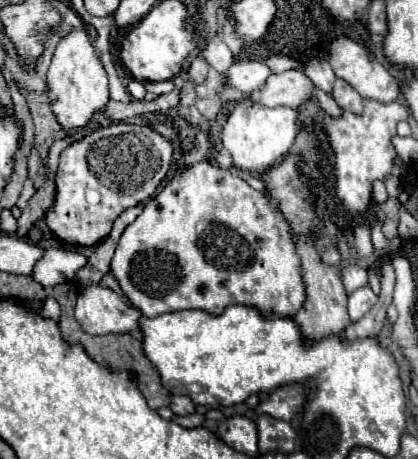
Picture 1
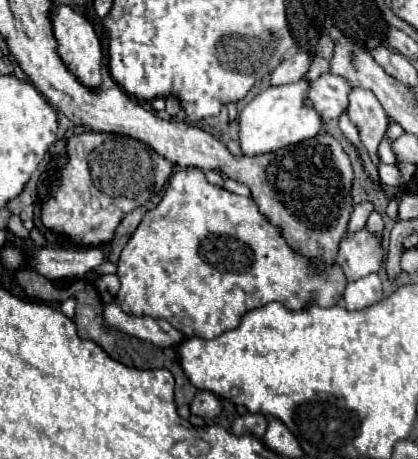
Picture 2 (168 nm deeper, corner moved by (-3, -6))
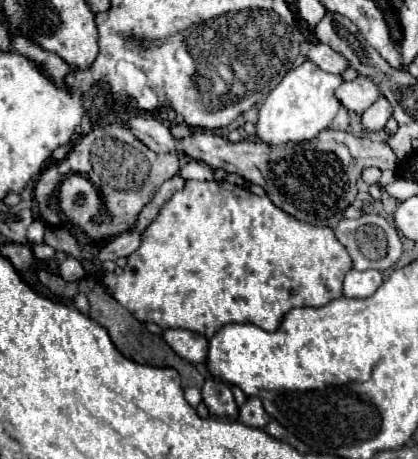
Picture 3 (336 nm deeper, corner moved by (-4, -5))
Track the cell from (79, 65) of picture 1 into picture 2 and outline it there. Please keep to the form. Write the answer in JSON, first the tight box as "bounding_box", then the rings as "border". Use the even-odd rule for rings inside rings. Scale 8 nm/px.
{"bounding_box":[51,7,103,91],"border":[[[57,7],[51,13],[53,21],[53,33],[57,39],[57,53],[65,67],[79,79],[79,83],[85,83],[91,91],[99,91],[103,81],[101,81],[101,43],[99,37],[93,29],[93,25],[79,13],[75,13],[71,7]]]}

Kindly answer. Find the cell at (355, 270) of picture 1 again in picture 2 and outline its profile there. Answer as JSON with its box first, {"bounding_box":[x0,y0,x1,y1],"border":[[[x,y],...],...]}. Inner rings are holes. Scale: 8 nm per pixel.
{"bounding_box":[337,229,381,281],"border":[[[365,229],[353,237],[345,237],[339,245],[337,265],[343,269],[347,281],[357,281],[381,269],[381,243]]]}

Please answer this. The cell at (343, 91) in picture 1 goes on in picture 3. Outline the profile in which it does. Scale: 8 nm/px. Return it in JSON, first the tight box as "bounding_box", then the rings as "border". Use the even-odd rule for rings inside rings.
{"bounding_box":[362,98,392,132],"border":[[[380,98],[376,100],[364,114],[362,114],[362,124],[366,130],[370,132],[378,132],[386,126],[388,118],[392,116],[392,106],[386,98]]]}

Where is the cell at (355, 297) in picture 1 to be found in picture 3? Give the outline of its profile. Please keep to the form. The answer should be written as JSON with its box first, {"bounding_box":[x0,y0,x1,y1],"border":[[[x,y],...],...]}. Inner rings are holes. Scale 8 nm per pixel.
{"bounding_box":[344,270,382,298],"border":[[[350,270],[344,278],[344,296],[348,298],[366,298],[376,292],[382,284],[382,274],[378,270]]]}

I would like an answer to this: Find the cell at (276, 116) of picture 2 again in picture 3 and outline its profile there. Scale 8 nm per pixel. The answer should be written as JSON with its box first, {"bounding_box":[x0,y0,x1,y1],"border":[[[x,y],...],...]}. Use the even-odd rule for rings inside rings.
{"bounding_box":[258,60,344,144],"border":[[[306,60],[294,70],[290,70],[282,82],[266,96],[258,114],[258,138],[266,144],[284,144],[284,142],[302,142],[312,140],[330,126],[336,112],[340,110],[340,102],[336,98],[336,88],[344,82],[340,74],[330,74],[318,68],[314,62]]]}

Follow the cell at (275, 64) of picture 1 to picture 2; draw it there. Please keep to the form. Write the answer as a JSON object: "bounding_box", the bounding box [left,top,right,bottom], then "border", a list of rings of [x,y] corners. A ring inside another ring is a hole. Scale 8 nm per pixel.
{"bounding_box":[305,56,329,79],"border":[[[316,56],[312,62],[309,71],[307,71],[307,75],[305,75],[305,77],[309,77],[309,79],[315,79],[315,77],[319,77],[321,73],[327,73],[327,69],[329,69],[328,60]]]}

